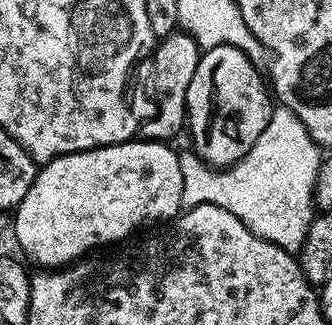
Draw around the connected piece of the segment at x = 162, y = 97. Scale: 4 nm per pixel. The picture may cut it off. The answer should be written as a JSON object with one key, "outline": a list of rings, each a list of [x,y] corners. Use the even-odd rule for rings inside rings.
{"outline":[[[177,30],[157,41],[152,53],[154,59],[154,100],[158,109],[151,120],[141,121],[140,136],[144,140],[173,141],[178,131],[188,124],[186,114],[186,99],[188,86],[192,82],[192,74],[196,74],[196,66],[200,59],[200,49],[187,32]]]}

